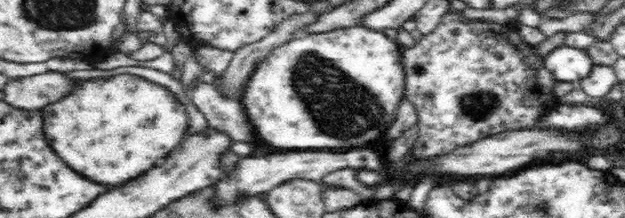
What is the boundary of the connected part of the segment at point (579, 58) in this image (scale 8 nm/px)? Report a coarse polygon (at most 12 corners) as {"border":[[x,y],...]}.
{"border":[[558,46],[543,64],[559,82],[587,78],[586,50]]}

